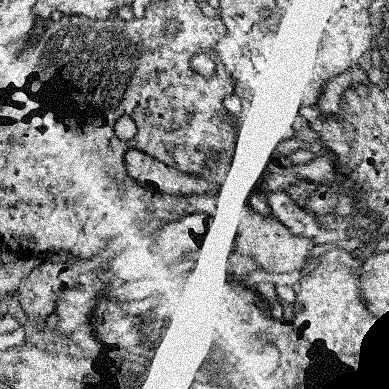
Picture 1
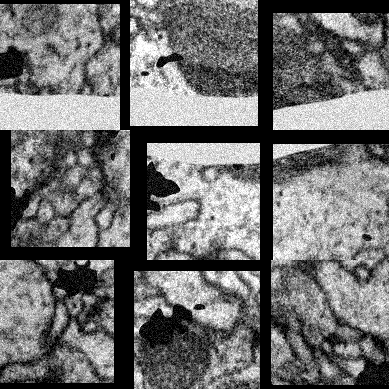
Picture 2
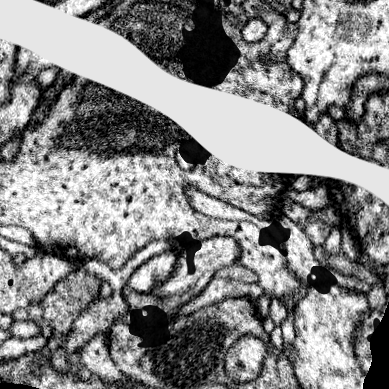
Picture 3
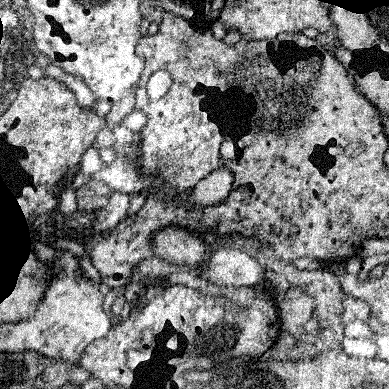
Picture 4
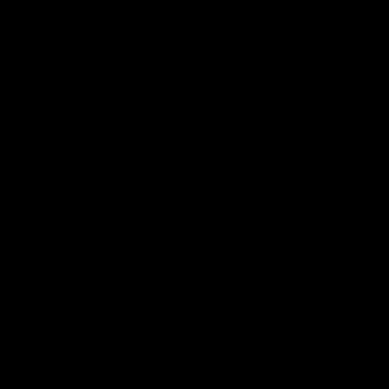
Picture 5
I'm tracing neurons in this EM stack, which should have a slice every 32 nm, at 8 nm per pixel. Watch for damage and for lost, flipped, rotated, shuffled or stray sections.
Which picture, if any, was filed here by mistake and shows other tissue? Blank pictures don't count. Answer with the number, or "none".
none

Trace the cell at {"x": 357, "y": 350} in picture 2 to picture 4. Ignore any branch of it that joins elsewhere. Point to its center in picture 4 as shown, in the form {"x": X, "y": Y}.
{"x": 359, "y": 329}

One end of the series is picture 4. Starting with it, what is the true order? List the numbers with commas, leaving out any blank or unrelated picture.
4, 1, 3, 2

